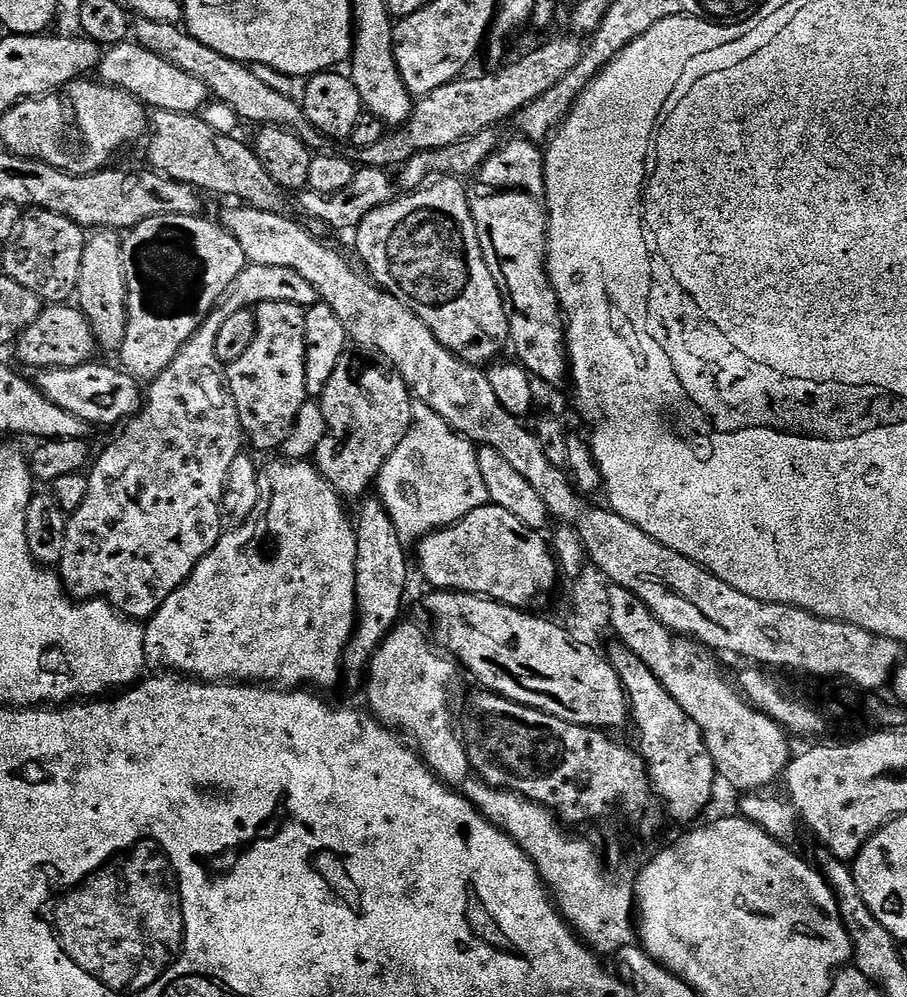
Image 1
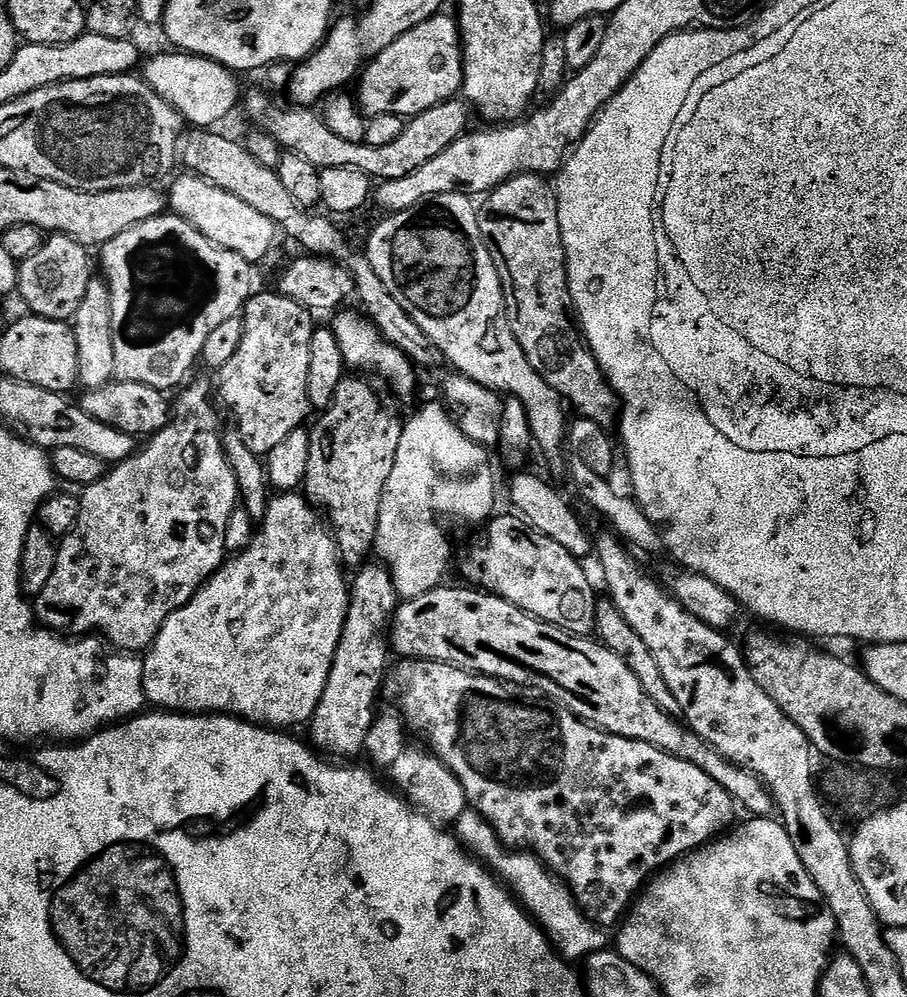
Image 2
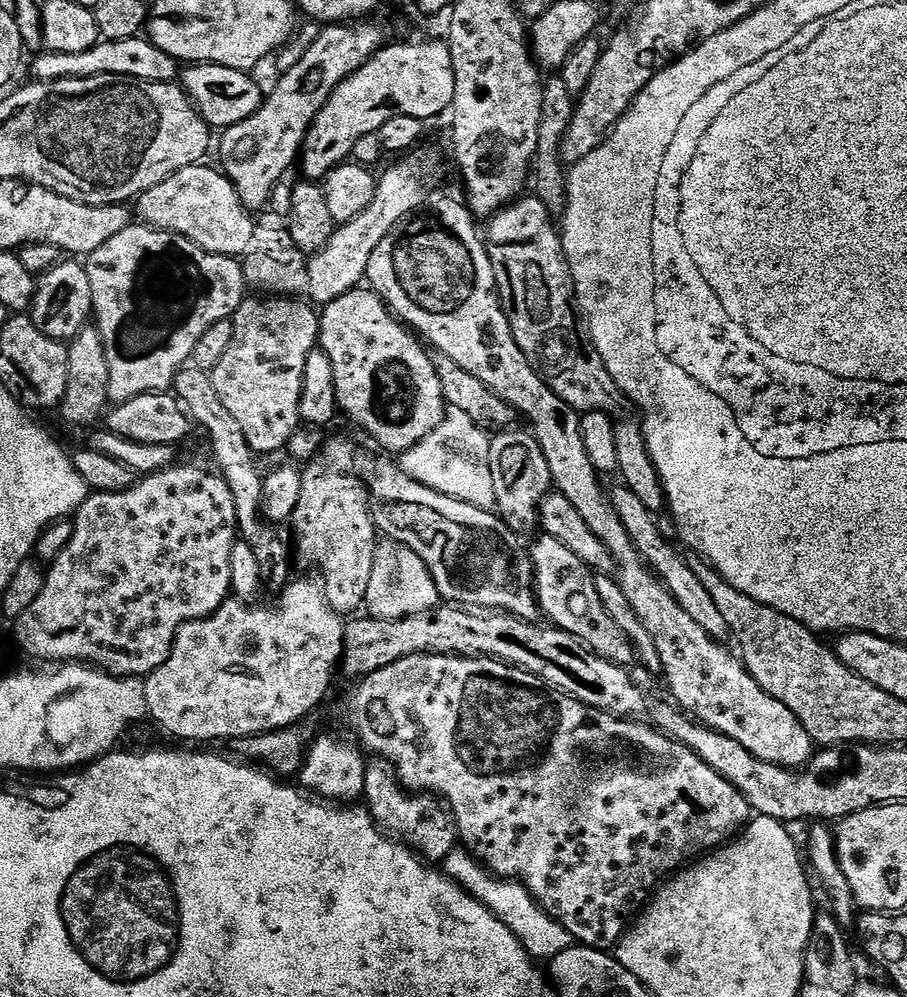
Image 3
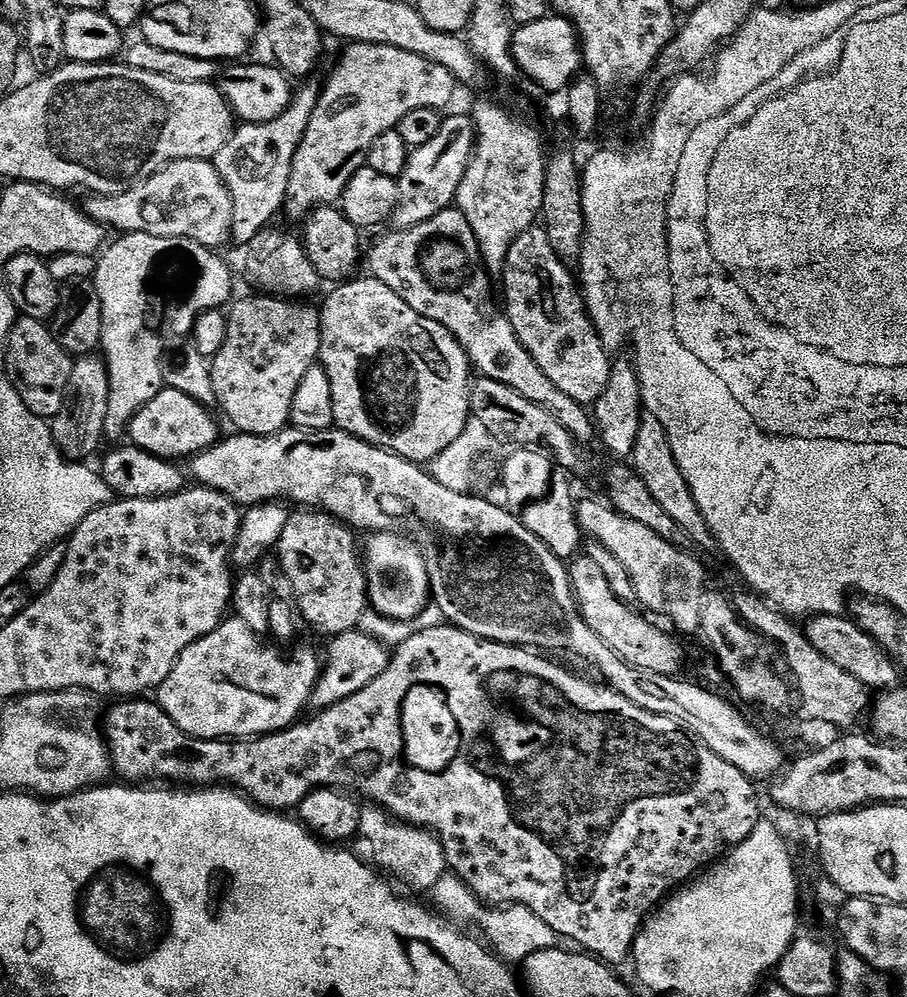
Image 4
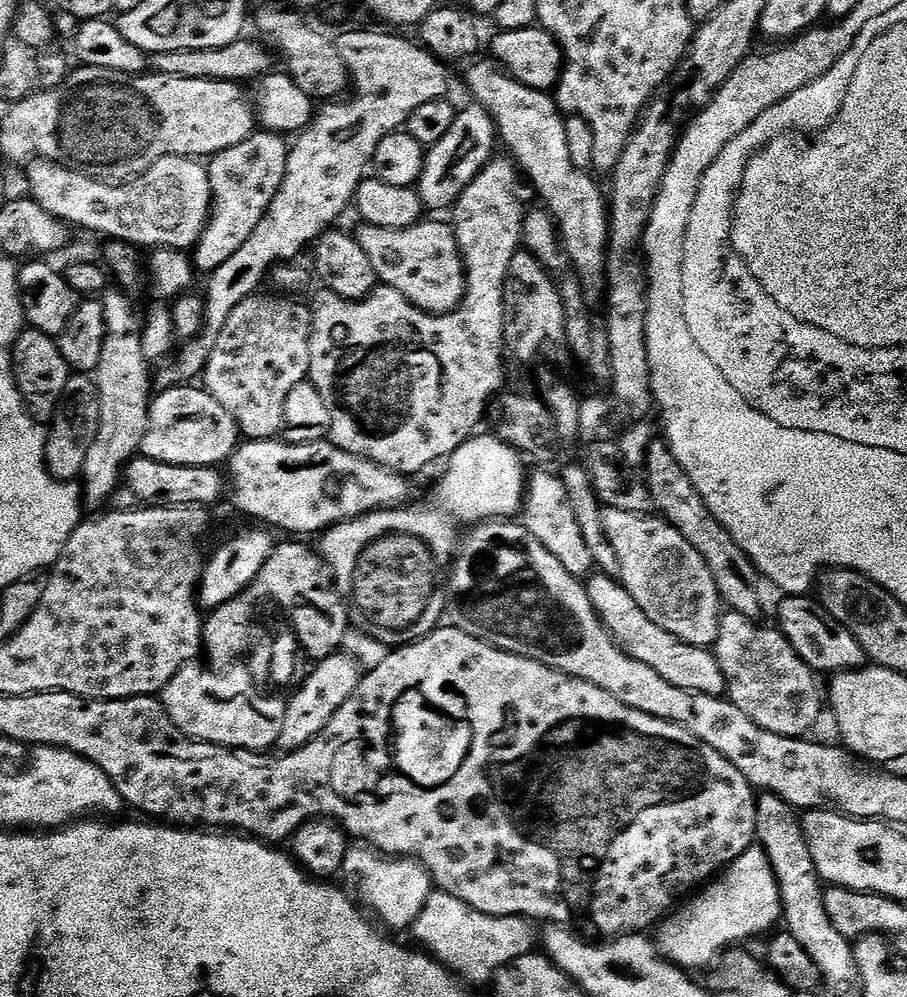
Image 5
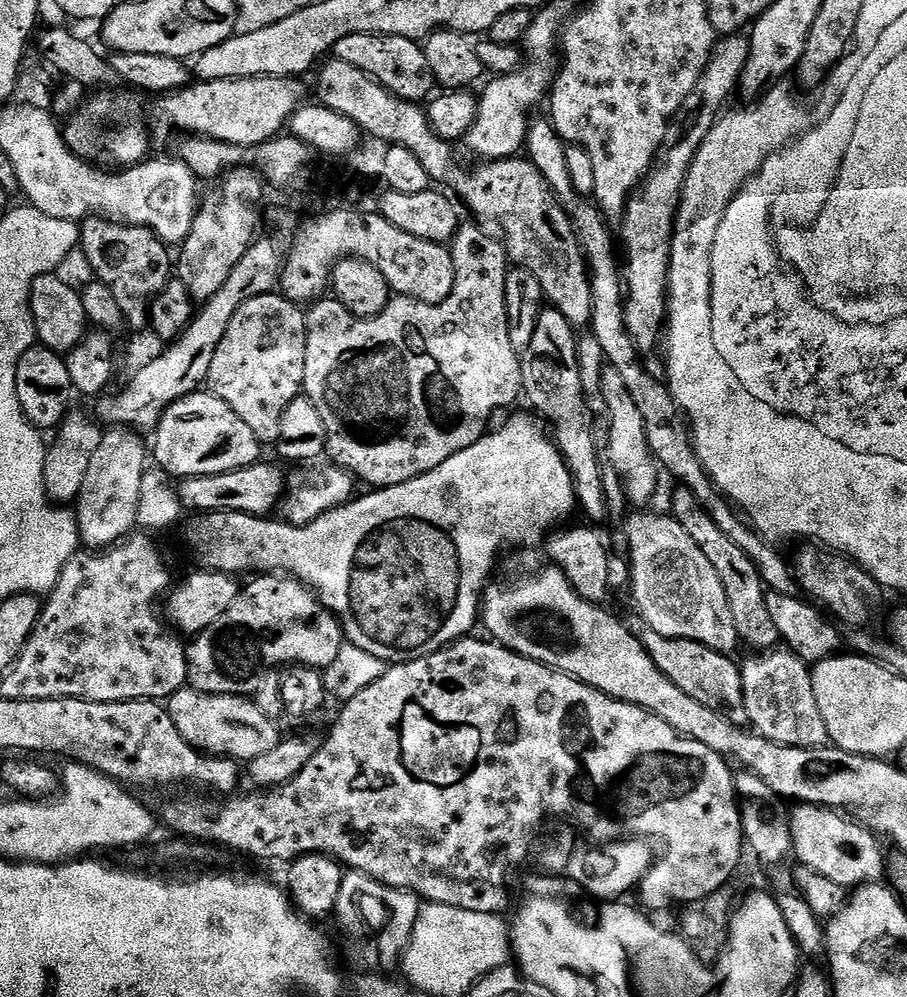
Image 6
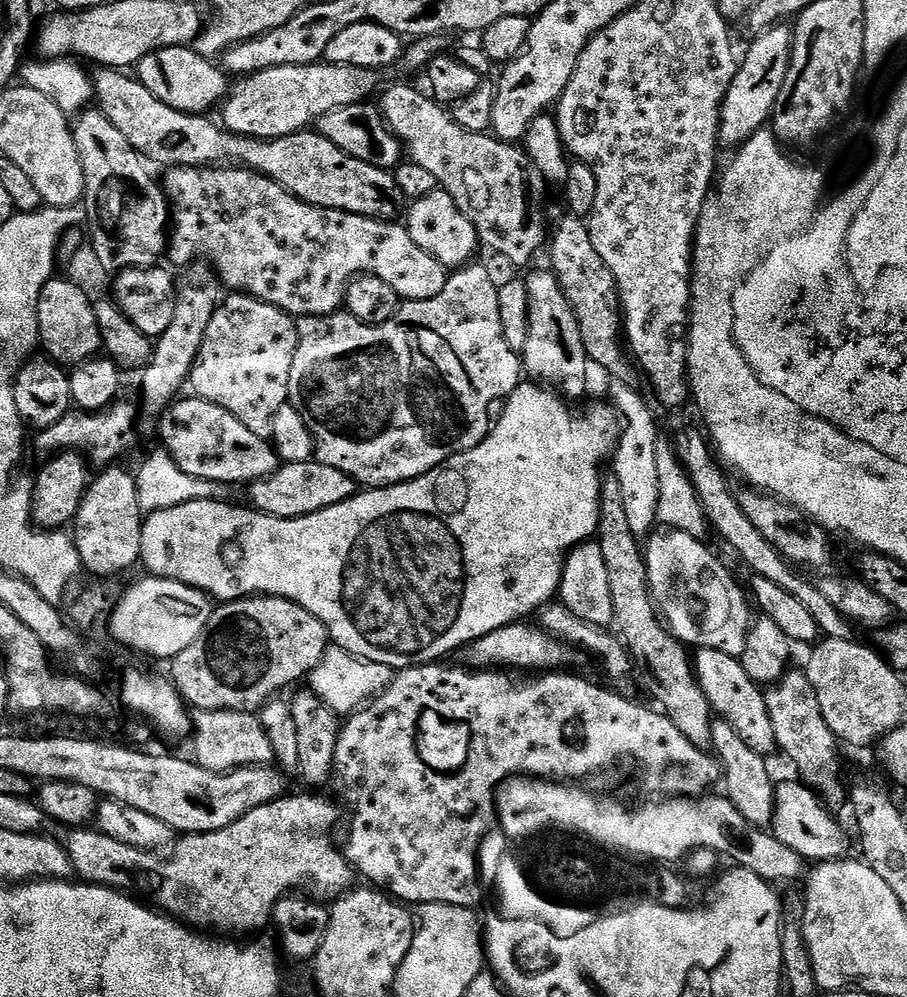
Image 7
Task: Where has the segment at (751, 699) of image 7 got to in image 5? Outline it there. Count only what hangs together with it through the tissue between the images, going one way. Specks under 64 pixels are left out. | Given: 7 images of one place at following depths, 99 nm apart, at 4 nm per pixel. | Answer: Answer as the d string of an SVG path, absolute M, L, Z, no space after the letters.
M593 575L587 581L586 587L594 610L600 615L600 621L604 623L604 629L628 655L658 670L658 674L662 674L662 678L666 678L670 686L687 692L700 692L703 696L725 695L726 681L716 661L715 651L682 642L674 634L650 622L642 606L638 606L638 602L634 602L634 598L626 591L619 579L611 575Z

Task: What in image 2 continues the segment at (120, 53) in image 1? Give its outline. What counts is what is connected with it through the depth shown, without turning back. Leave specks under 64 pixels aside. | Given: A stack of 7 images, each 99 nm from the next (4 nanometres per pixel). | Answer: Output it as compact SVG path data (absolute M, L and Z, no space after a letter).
M168 50L165 56L145 59L142 64L142 79L148 83L168 105L193 129L208 130L219 120L224 120L232 111L237 111L242 100L242 91L236 82L237 73L224 68L218 62L204 56L194 56L179 50Z

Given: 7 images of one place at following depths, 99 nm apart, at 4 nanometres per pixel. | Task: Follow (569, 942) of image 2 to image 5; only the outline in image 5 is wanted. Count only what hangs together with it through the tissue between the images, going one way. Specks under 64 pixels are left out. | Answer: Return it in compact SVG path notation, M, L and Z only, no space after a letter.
M436 890L425 902L414 931L425 944L423 947L445 968L461 977L473 976L480 980L533 951L532 928L528 924L531 923L527 919L518 916L487 916L463 904L453 893Z

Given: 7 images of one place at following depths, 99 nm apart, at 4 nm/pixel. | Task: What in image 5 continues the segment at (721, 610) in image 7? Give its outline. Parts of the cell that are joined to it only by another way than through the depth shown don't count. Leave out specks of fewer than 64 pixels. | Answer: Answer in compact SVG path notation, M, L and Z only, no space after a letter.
M613 508L603 517L604 535L618 558L618 579L634 602L642 606L646 618L682 642L711 649L718 638L722 601L702 554L659 515Z

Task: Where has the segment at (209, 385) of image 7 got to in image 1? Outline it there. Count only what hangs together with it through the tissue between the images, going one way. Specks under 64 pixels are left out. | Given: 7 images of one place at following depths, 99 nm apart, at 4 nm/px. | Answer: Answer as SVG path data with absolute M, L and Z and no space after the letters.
M262 302L255 305L256 337L248 347L246 354L238 362L227 365L226 383L228 392L234 398L238 410L240 425L247 443L253 444L260 452L272 452L283 449L286 438L298 418L298 410L309 399L306 390L306 310L294 306L294 302Z

